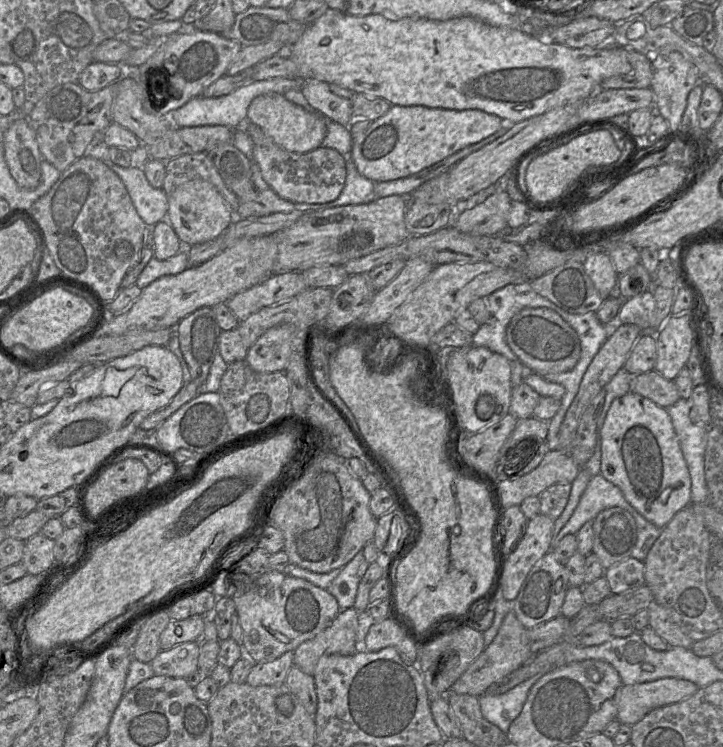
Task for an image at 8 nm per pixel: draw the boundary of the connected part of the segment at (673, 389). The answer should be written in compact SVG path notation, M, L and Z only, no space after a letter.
M656 370L634 375L629 387L630 392L646 397L664 408L681 398L674 381L666 379Z

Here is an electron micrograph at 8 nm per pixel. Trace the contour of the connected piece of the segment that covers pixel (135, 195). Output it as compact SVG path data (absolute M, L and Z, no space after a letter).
M103 140L94 148L89 146L87 155L102 161L118 175L142 221L146 226L153 227L167 216L168 195L162 188L151 186L141 168L124 168L114 164L109 157L108 148Z

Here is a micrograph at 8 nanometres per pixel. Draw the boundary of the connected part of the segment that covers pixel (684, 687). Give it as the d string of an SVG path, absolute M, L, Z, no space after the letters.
M662 678L641 684L623 685L619 690L617 719L633 726L650 711L682 701L699 690L693 682Z

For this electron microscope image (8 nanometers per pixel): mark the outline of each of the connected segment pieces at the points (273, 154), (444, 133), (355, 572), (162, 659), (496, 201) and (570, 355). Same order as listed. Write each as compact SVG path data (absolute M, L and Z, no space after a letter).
M246 122L243 129L253 143L253 160L265 182L278 196L294 203L308 204L327 203L339 197L346 182L346 162L338 151L318 147L305 154L292 153L277 145L257 125Z
M392 105L385 115L372 121L363 133L352 136L352 159L358 172L373 182L395 180L418 173L461 149L480 142L497 132L501 126L502 118L478 109L459 111L420 105Z
M361 550L341 568L338 576L328 586L327 591L336 598L340 610L353 607L358 585L368 566L369 563Z
M200 641L178 644L168 650L162 650L148 664L155 676L186 678L198 671Z
M497 190L485 201L460 209L450 226L471 235L499 235L508 227L510 206L508 193Z
M524 308L509 322L506 341L519 361L541 376L570 371L581 355L576 331L555 311L548 308Z

